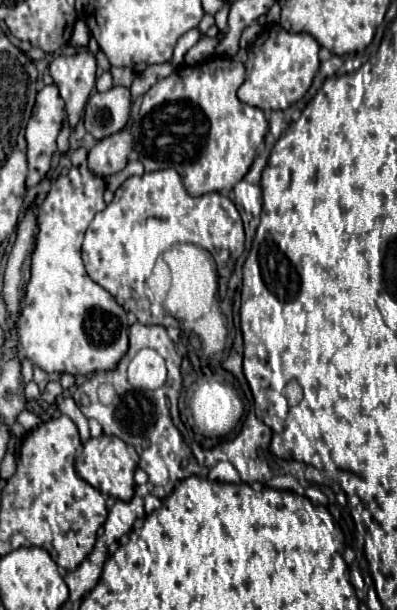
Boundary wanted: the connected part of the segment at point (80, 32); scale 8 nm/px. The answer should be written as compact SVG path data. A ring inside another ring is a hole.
M79 17L77 25L75 25L75 31L73 31L71 43L77 45L77 47L85 47L85 45L89 43L89 27L87 27L87 23L85 23L83 17Z

